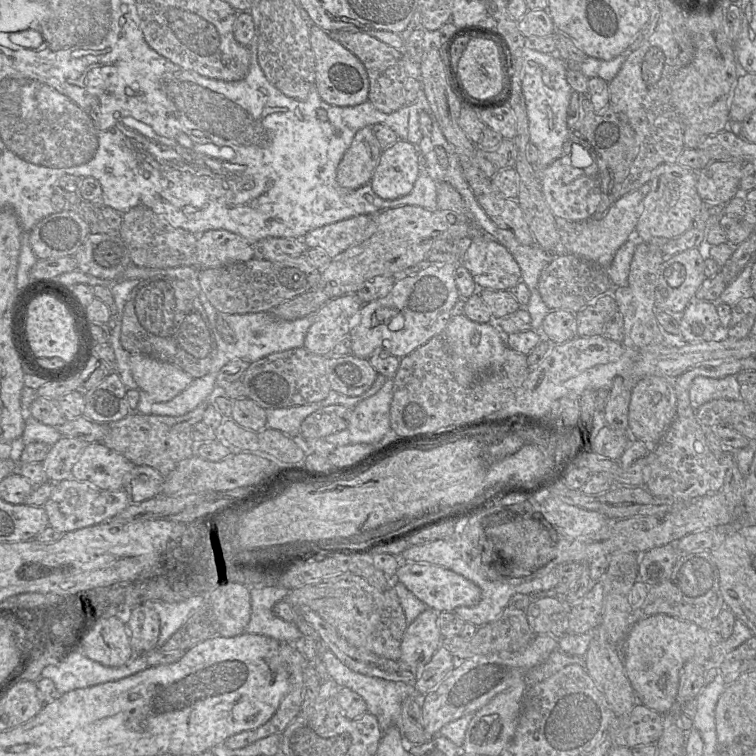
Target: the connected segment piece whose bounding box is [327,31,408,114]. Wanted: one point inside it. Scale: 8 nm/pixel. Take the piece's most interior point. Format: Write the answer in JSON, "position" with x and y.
{"position":[384,65]}

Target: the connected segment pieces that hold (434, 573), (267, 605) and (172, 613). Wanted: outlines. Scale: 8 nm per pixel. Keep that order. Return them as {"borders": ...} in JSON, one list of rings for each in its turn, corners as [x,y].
{"borders":[[[[401,562],[395,579],[391,580],[402,583],[428,608],[434,609],[437,612],[453,612],[455,608],[460,606],[475,606],[481,600],[481,590],[476,584],[456,572],[438,565]]],[[[279,585],[250,587],[251,615],[245,632],[264,635],[280,643],[294,643],[302,637],[295,624],[276,617],[272,612],[273,606],[289,593],[289,589]]],[[[194,595],[179,603],[168,603],[162,600],[144,602],[142,605],[153,609],[160,619],[158,648],[163,646],[204,602],[206,602],[204,595]]]]}

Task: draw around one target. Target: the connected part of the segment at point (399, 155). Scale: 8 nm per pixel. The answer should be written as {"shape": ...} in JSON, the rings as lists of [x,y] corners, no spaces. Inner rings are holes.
{"shape":[[[398,139],[381,152],[369,184],[385,200],[407,195],[419,175],[418,146]]]}

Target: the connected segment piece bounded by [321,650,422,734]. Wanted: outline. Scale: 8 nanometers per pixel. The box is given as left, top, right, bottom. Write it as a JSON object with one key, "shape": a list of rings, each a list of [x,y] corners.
{"shape":[[[327,650],[321,655],[321,661],[324,663],[327,675],[330,679],[335,681],[335,683],[340,687],[353,690],[365,700],[368,712],[377,718],[383,734],[392,725],[397,725],[399,727],[401,706],[407,697],[422,697],[417,694],[415,685],[406,684],[404,682],[387,681],[352,671],[345,666],[330,650]]]}

